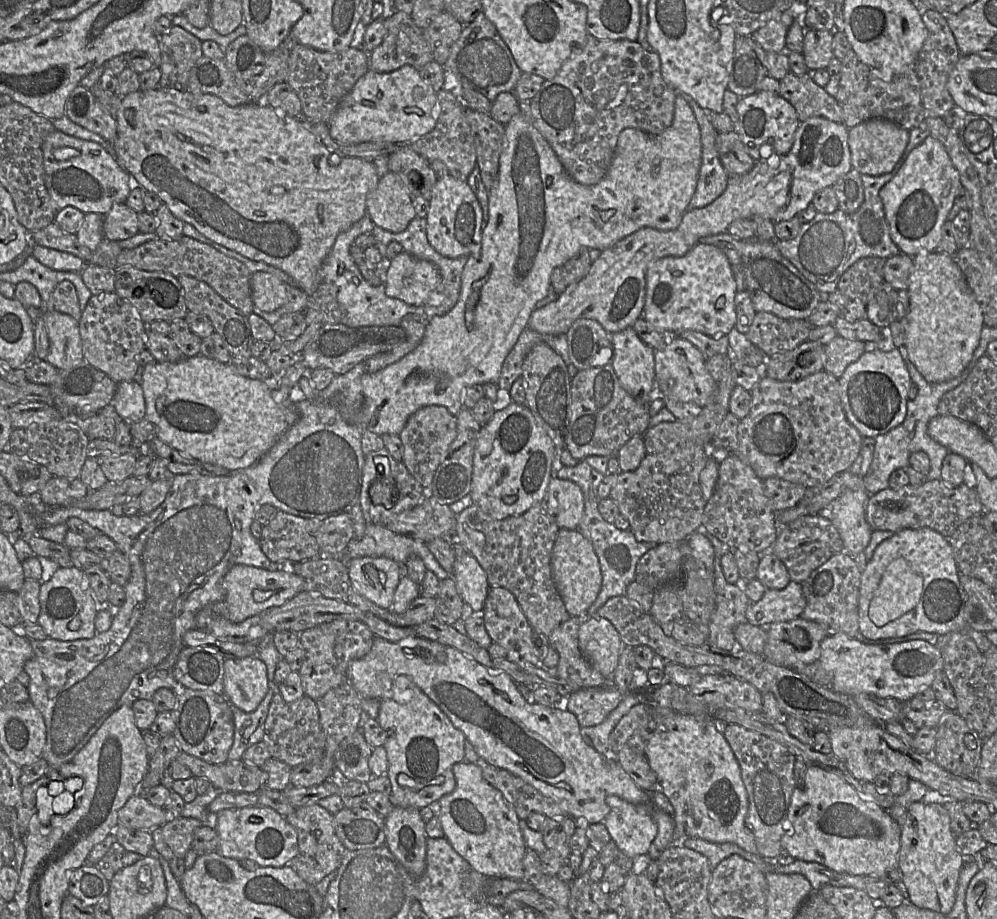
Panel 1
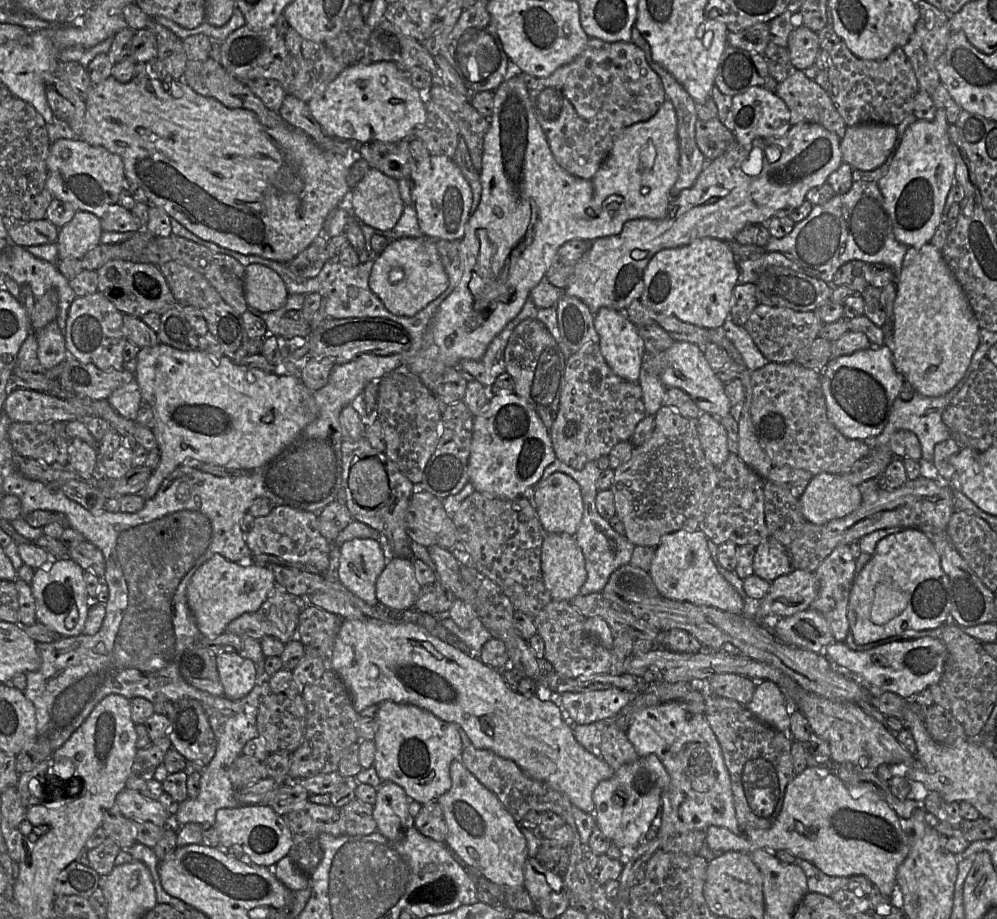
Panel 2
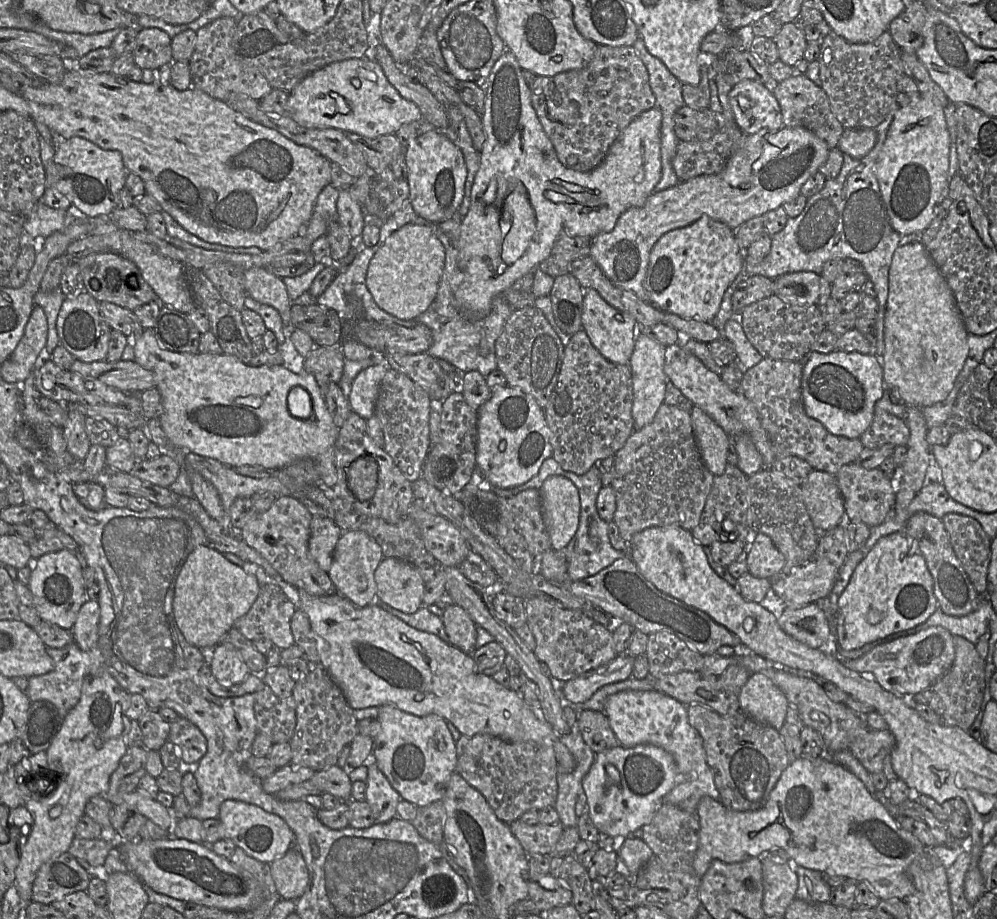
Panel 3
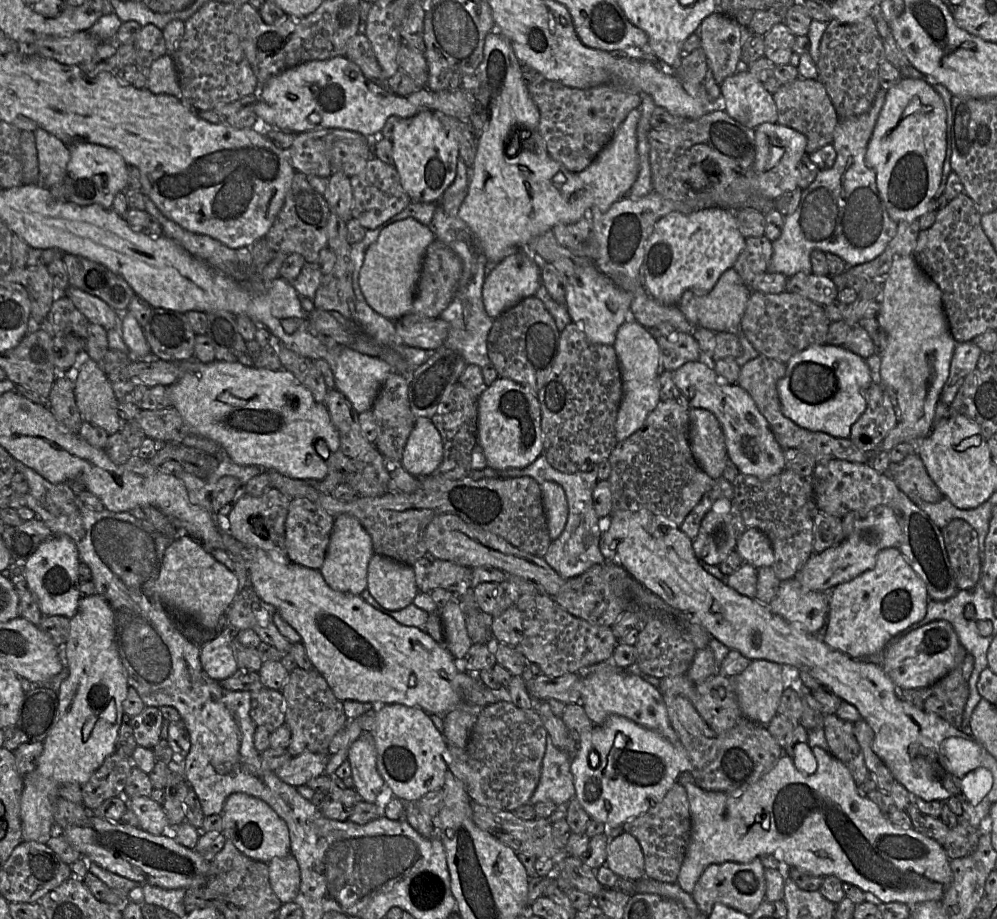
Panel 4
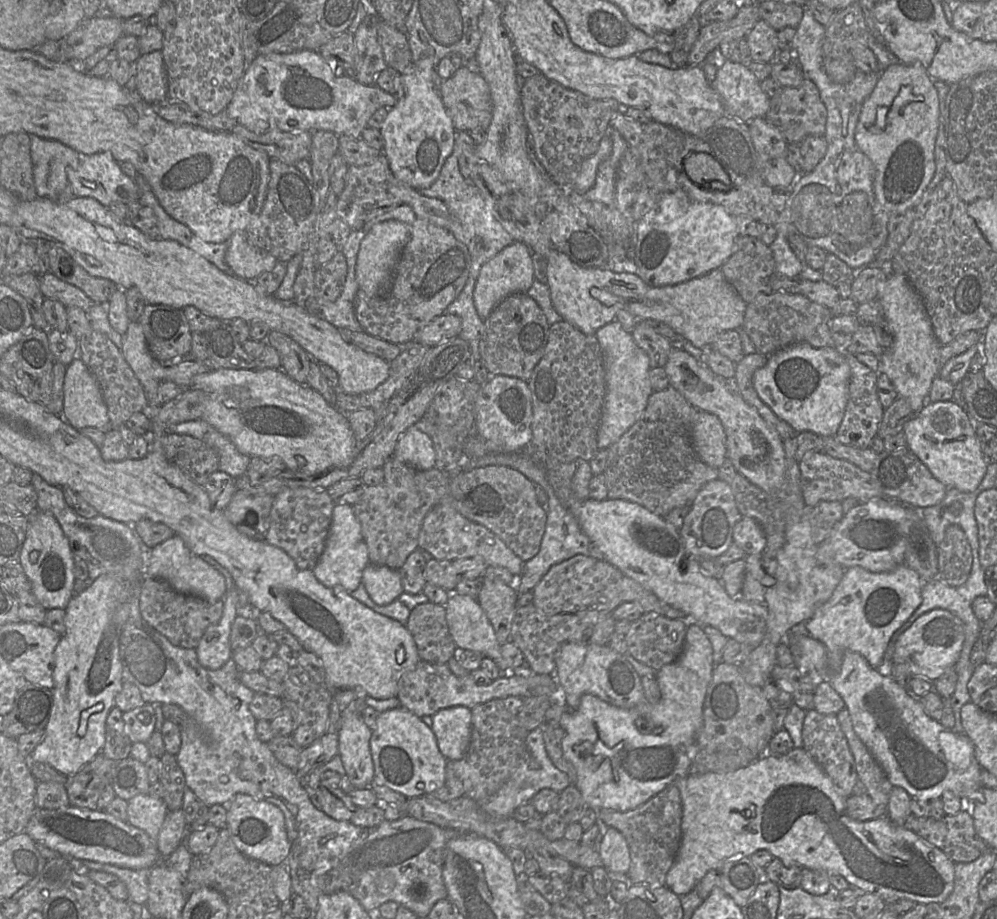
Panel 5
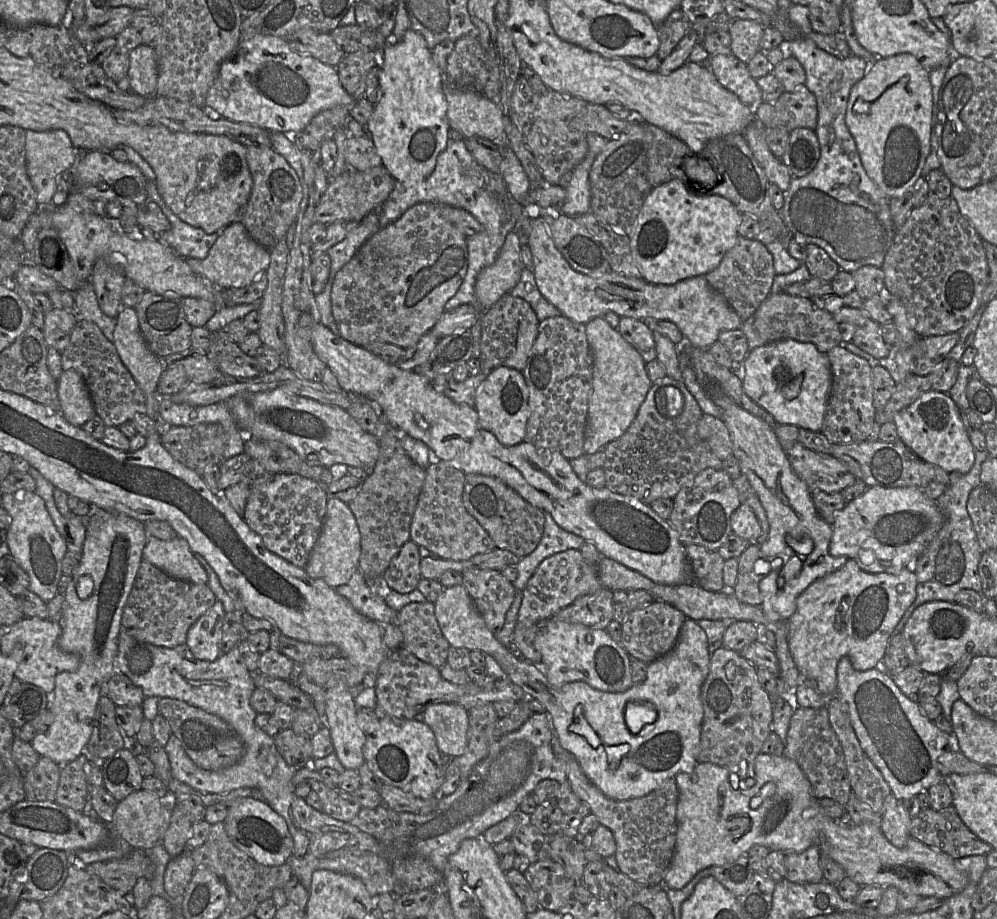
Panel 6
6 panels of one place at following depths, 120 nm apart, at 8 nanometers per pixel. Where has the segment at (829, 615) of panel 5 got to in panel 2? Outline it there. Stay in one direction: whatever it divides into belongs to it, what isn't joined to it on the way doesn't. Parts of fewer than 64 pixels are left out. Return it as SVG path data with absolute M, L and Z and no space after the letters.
M906 528L882 538L869 561L857 573L849 593L847 619L856 644L864 645L909 630L929 630L950 621L951 584L941 567L940 556L930 537L918 528Z

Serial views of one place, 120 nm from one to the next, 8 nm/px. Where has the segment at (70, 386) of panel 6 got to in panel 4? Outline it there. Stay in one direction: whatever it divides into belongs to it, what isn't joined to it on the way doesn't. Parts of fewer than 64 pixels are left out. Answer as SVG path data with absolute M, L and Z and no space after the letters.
M80 351L74 367L65 373L74 382L82 420L103 428L109 435L120 432L123 422L118 415L119 402L101 365Z

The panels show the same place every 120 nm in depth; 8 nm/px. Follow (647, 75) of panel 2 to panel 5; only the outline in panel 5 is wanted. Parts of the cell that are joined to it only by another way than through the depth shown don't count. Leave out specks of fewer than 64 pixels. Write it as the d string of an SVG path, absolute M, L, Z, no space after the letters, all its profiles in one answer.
M538 73L537 75L523 79L520 84L520 97L521 97L521 110L523 117L525 119L527 130L529 134L529 146L531 151L534 152L538 161L543 166L545 171L551 176L551 178L560 185L570 185L571 181L571 172L578 168L584 160L594 155L599 148L601 140L606 136L607 130L610 128L610 121L614 114L621 111L621 107L629 107L629 106L621 106L618 101L614 99L596 99L589 96L586 96L578 91L568 89L563 87L562 85L548 79L545 75Z

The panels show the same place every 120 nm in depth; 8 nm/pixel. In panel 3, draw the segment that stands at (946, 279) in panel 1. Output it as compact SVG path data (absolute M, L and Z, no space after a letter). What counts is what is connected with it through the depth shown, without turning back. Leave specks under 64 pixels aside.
M922 241L899 245L889 269L882 355L884 383L892 392L898 391L906 405L905 422L910 431L905 461L901 467L897 466L895 503L890 510L894 521L909 519L909 505L925 485L926 472L933 460L922 408L941 402L952 389L969 351L967 338L952 290L926 246Z

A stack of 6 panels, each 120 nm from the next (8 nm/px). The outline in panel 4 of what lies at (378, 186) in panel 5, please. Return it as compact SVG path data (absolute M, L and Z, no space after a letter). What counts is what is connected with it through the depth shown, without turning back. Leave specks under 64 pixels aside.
M375 156L368 160L358 174L350 177L350 182L353 194L352 218L367 230L377 228L412 201L401 185L396 168Z

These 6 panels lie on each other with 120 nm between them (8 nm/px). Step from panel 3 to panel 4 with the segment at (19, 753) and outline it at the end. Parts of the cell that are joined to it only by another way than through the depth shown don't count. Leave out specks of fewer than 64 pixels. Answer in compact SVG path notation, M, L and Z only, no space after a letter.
M36 687L25 693L17 722L4 731L4 747L14 752L21 744L43 742L58 717L58 694Z

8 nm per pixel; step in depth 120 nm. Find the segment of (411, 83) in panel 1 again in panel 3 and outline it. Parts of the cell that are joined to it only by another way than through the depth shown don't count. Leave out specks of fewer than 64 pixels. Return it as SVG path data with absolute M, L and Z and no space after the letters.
M366 57L335 62L306 76L289 92L288 117L307 128L335 128L345 133L353 132L367 138L394 134L404 124L423 120L420 109L404 99L387 80L381 66Z

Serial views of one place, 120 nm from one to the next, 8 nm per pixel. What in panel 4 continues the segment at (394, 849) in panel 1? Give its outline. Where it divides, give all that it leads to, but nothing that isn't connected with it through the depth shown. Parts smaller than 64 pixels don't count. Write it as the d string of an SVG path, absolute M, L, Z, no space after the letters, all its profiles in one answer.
M363 732L350 745L347 761L351 767L351 777L354 779L357 793L362 800L376 803L385 781L377 769L376 748L371 733Z

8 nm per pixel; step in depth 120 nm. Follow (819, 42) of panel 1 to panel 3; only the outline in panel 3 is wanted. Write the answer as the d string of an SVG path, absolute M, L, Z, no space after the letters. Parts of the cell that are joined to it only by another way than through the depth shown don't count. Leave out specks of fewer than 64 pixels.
M797 21L783 24L773 40L778 47L782 62L795 66L799 60L804 58L808 41Z

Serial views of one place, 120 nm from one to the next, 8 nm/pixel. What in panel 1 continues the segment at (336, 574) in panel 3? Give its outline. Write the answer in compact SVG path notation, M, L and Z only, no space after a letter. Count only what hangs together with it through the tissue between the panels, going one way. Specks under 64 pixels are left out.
M357 557L347 561L351 583L355 590L378 605L389 609L402 577L402 566L387 557Z

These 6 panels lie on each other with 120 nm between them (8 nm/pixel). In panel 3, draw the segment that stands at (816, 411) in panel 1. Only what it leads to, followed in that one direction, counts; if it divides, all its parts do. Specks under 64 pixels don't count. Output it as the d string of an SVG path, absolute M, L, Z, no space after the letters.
M764 358L746 369L741 379L741 389L758 411L776 457L797 456L807 461L814 470L835 475L838 470L855 463L864 449L859 438L849 439L830 433L824 425L805 413L801 379L803 362Z

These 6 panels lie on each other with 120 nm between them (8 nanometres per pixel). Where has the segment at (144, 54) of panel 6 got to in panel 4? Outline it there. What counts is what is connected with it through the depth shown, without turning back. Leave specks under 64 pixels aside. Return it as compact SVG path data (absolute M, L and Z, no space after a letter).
M170 53L155 60L147 69L147 87L153 94L167 94L181 99L178 74Z

